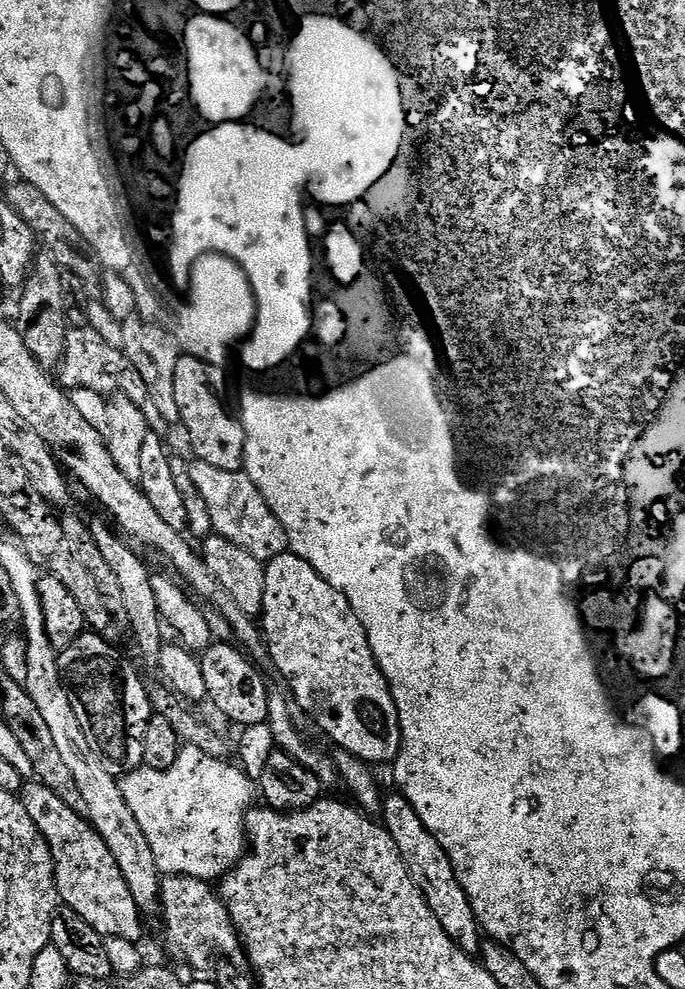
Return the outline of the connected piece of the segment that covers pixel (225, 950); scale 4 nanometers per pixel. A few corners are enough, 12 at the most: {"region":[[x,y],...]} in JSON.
{"region":[[164,876],[169,950],[192,968],[243,965],[244,945],[209,881]]}

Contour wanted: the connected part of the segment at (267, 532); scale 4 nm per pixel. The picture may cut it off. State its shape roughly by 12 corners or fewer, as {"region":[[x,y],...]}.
{"region":[[199,459],[190,478],[217,535],[265,562],[287,551],[243,471]]}

